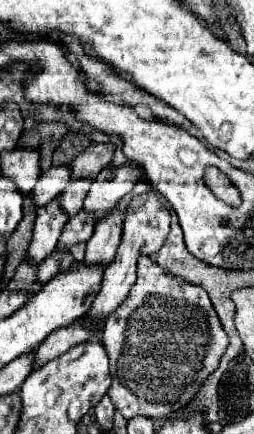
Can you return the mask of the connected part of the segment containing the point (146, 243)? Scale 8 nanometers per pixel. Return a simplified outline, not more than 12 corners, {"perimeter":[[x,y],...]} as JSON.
{"perimeter":[[155,192],[135,196],[101,290],[81,318],[101,334],[125,302],[141,254],[163,246],[171,214]]}

